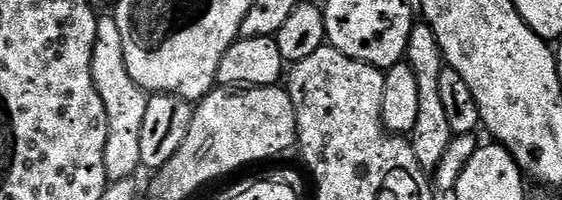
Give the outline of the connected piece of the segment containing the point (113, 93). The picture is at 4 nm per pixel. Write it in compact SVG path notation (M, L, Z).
M100 16L96 19L92 75L98 88L98 96L102 96L102 104L106 104L108 117L106 172L111 181L117 182L122 180L122 176L130 176L130 172L140 167L142 120L146 116L149 95L138 84L134 84L126 68L126 56L122 52L122 32L118 32L115 17Z

